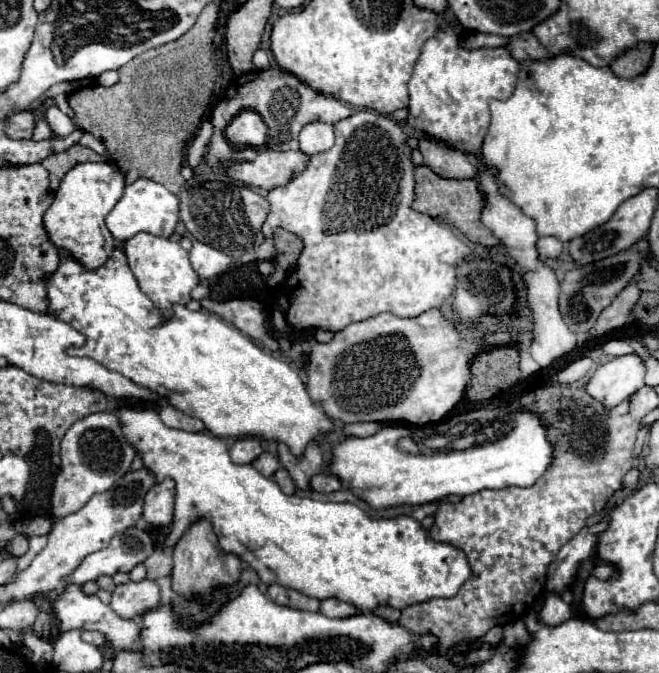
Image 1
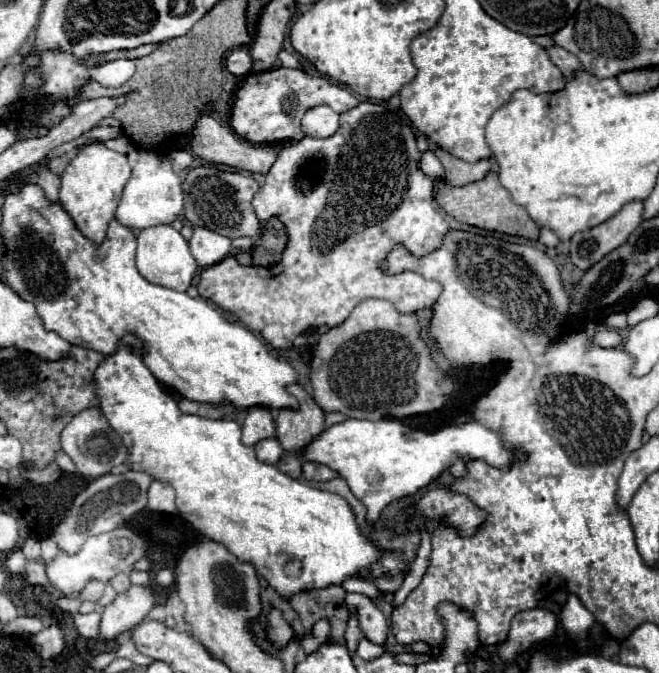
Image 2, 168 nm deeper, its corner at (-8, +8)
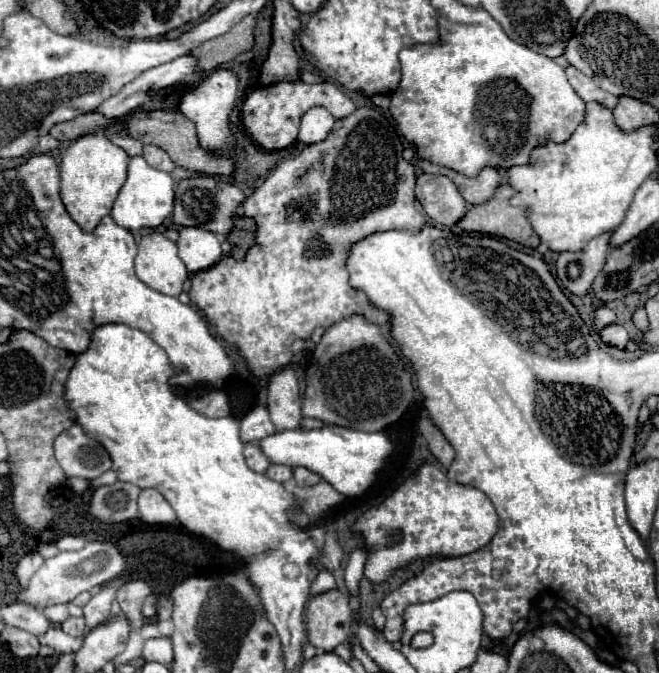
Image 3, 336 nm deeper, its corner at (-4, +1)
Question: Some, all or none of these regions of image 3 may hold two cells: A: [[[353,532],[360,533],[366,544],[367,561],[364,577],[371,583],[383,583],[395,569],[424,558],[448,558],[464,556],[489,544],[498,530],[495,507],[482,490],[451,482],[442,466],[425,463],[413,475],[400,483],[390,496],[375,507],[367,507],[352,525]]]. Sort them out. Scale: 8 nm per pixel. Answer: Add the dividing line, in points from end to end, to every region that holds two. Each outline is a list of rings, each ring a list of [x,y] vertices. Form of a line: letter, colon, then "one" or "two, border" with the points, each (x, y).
A: one

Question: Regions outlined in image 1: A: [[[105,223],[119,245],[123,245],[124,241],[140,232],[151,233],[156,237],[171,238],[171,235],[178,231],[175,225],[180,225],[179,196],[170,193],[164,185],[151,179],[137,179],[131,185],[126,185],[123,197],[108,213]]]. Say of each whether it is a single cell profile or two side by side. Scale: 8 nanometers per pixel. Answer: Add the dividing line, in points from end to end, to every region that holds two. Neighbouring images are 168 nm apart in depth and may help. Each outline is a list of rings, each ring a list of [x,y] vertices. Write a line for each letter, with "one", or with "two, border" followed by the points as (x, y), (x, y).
A: one

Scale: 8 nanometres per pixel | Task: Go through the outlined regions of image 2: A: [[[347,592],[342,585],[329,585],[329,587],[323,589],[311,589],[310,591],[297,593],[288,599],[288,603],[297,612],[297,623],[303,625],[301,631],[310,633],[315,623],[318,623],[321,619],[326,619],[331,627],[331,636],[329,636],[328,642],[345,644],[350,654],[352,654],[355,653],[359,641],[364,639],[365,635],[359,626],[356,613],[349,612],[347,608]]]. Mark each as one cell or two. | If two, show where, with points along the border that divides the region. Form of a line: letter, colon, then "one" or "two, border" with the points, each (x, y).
A: two, border (350, 612), (343, 633), (344, 643)

